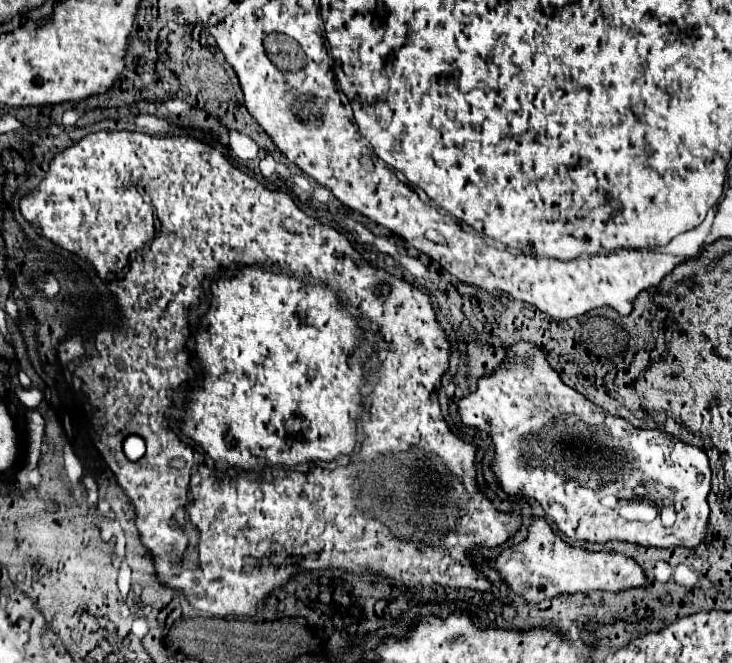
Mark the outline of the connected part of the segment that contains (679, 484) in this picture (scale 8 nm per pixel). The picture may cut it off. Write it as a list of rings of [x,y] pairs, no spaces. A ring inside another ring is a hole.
[[[515,342],[511,344],[507,350],[505,350],[505,358],[503,362],[493,370],[493,372],[487,372],[483,376],[479,376],[477,380],[477,390],[469,392],[467,396],[463,396],[459,400],[459,416],[461,416],[461,422],[463,426],[471,426],[471,428],[481,428],[481,432],[489,434],[491,440],[493,440],[493,446],[495,446],[495,460],[493,460],[493,474],[497,478],[497,484],[503,492],[507,492],[509,496],[521,496],[521,498],[533,498],[541,504],[541,508],[545,510],[545,514],[557,524],[557,528],[573,538],[573,540],[589,540],[589,542],[609,542],[609,540],[625,540],[625,542],[635,542],[635,544],[641,544],[641,546],[661,546],[661,548],[669,548],[669,546],[687,546],[687,548],[693,548],[697,546],[703,536],[705,536],[705,530],[707,530],[707,518],[709,518],[709,506],[707,506],[707,494],[709,494],[709,488],[711,488],[711,468],[709,468],[709,458],[707,454],[697,448],[697,446],[691,446],[691,444],[685,444],[677,438],[673,438],[671,434],[665,434],[661,430],[641,430],[641,428],[635,428],[633,424],[625,422],[623,418],[617,418],[617,416],[611,416],[607,414],[601,406],[593,404],[591,400],[587,400],[583,394],[579,394],[577,390],[569,388],[557,370],[551,368],[551,364],[547,362],[543,350],[533,344],[533,342]],[[589,472],[587,480],[579,480],[581,474]],[[625,502],[625,504],[651,504],[655,508],[653,512],[653,518],[645,518],[643,514],[635,514],[633,518],[629,518],[627,514],[623,516],[623,512],[619,510],[619,506],[615,506]]]

